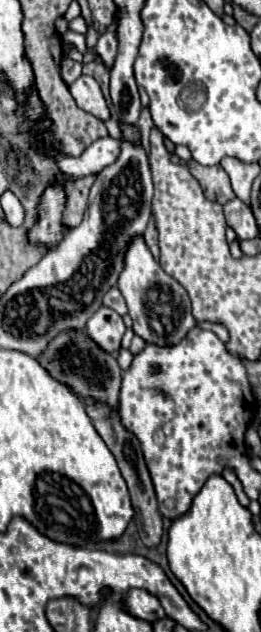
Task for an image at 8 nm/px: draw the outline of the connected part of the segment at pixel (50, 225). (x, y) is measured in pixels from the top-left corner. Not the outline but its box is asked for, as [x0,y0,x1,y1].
[29,186,67,248]

